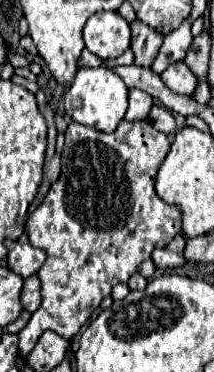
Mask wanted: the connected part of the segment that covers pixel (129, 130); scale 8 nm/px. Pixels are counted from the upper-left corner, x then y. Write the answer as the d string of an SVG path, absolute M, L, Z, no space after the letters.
M122 120L112 134L70 122L66 130L66 144L62 150L62 172L56 184L52 184L46 200L28 218L30 244L46 252L46 262L38 270L42 282L42 304L32 314L26 328L18 334L20 354L28 356L38 338L46 330L54 330L62 338L70 340L90 320L92 312L100 308L104 296L112 292L112 286L126 282L138 266L150 258L156 248L166 248L176 234L182 232L182 212L178 206L166 204L154 192L156 172L170 150L166 134L158 132L148 120L128 122Z

